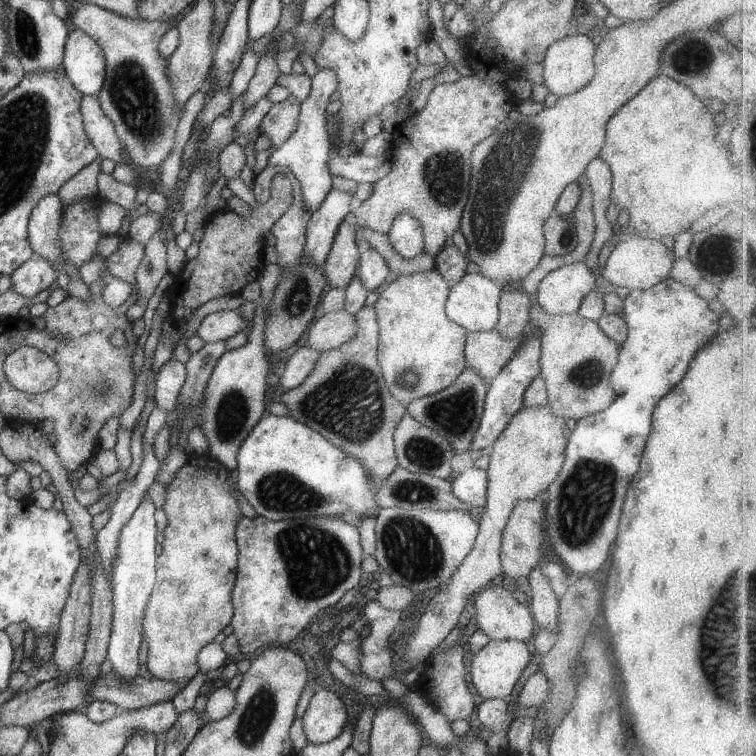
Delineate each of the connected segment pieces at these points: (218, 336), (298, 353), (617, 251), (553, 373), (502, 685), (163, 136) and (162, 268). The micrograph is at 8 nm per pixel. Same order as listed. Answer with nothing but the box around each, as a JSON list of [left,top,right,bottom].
[[194,309,252,343],[279,346,320,391],[599,235,674,290],[539,314,619,421],[471,640,531,700],[71,3,181,171],[135,230,166,303]]

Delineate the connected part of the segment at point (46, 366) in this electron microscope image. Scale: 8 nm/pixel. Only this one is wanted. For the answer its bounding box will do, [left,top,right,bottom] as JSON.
[3,344,59,393]

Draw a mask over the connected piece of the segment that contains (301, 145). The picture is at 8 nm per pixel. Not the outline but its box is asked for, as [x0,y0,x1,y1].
[267,68,337,213]

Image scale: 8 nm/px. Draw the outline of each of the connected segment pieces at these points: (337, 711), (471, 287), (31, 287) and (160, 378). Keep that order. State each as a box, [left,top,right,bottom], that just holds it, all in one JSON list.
[[301,690,347,743],[444,273,500,333],[9,253,56,298],[154,356,185,415]]

